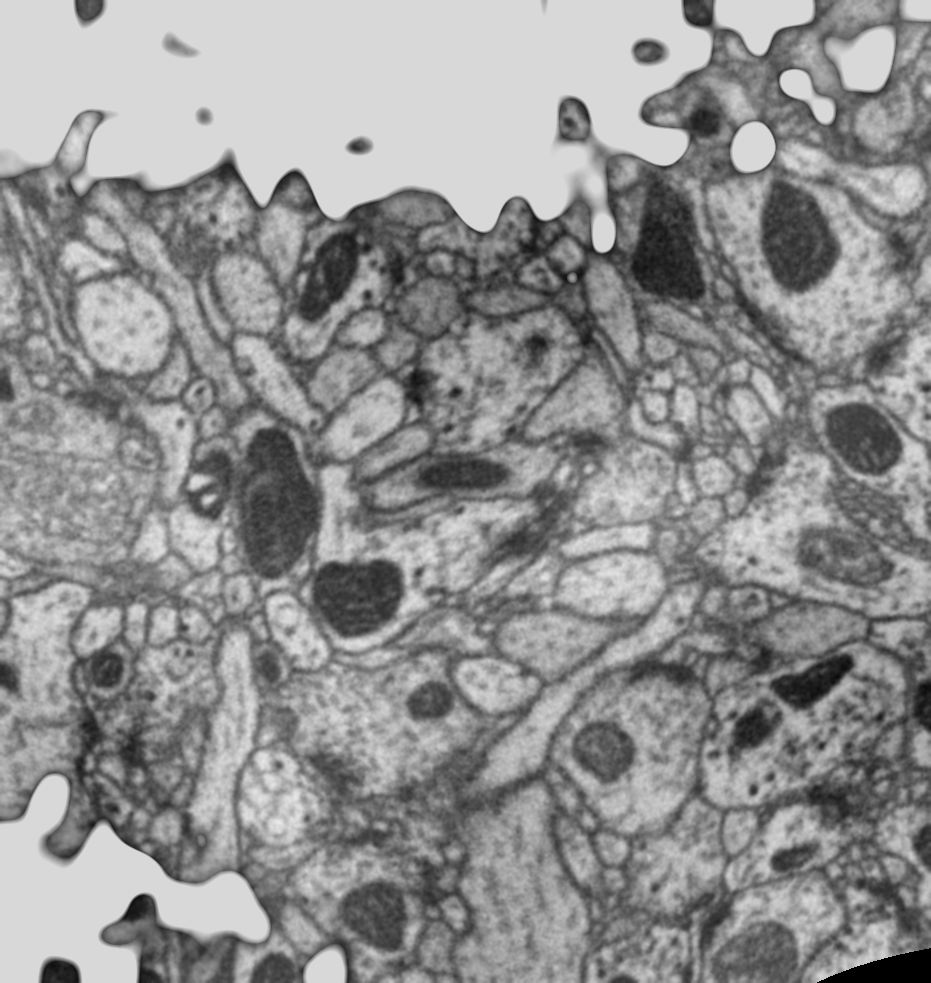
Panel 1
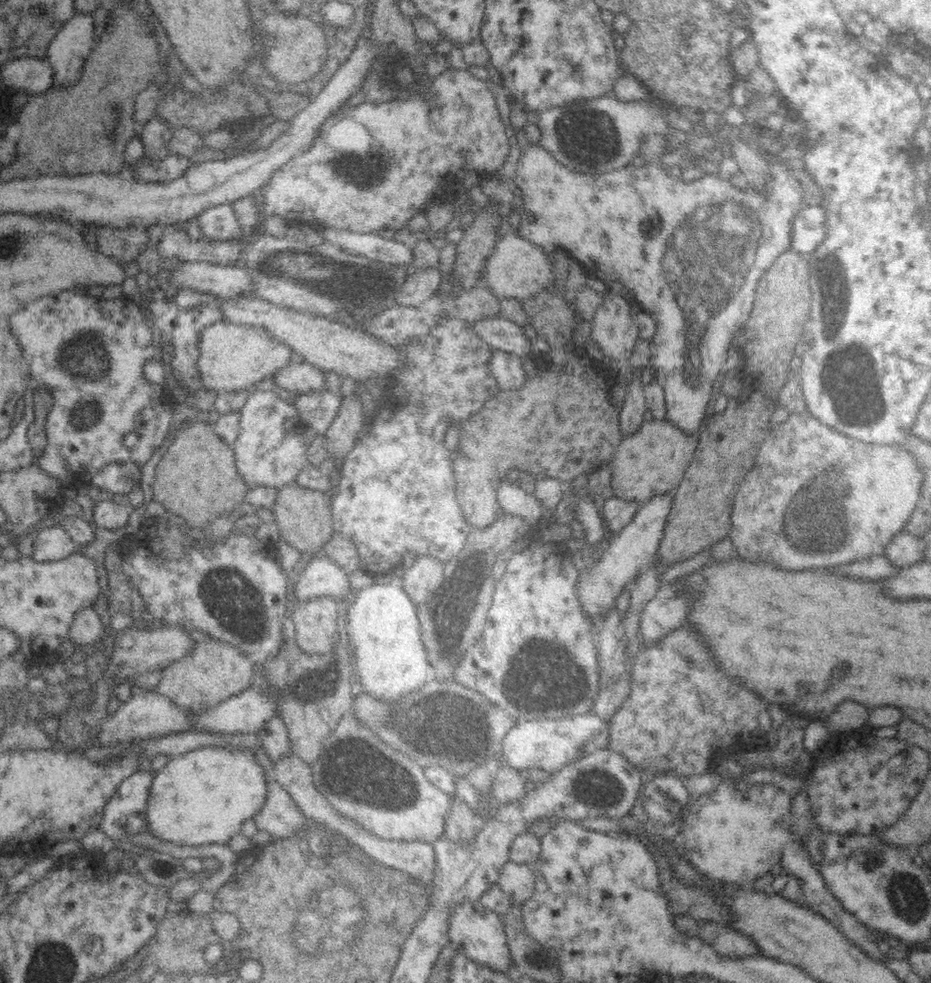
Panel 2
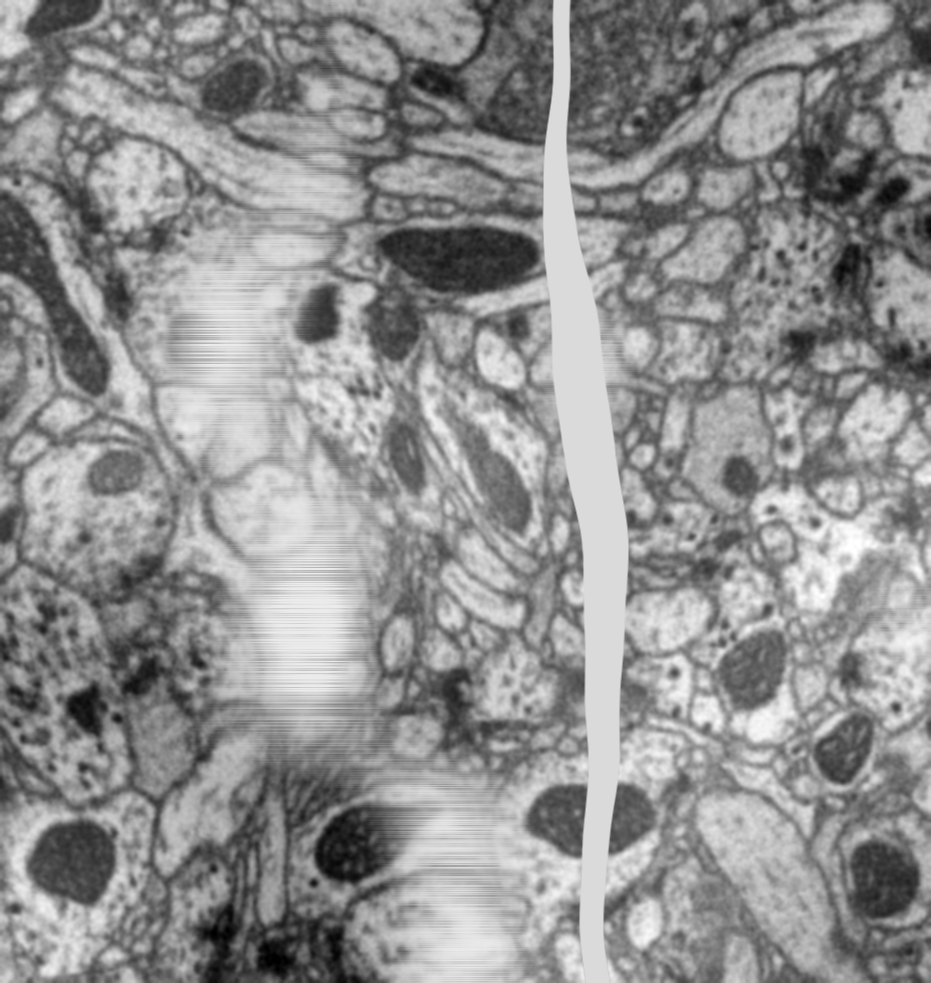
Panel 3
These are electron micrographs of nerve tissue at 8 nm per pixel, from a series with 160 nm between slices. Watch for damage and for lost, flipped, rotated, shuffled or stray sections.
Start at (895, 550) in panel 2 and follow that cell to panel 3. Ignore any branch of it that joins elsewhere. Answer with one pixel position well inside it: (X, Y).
(30, 445)

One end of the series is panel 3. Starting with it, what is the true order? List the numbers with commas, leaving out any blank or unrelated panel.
3, 1, 2

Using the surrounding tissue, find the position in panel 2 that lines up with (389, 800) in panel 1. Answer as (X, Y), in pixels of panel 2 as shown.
(774, 725)

